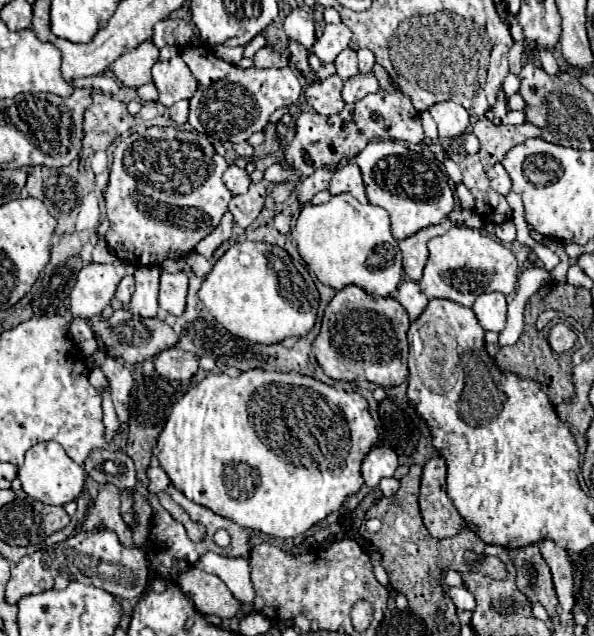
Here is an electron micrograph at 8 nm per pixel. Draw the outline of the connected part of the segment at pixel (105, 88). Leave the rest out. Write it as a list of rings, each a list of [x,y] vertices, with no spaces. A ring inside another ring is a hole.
[[[100,74],[100,76],[94,76],[94,78],[84,78],[84,80],[74,80],[72,86],[74,88],[94,88],[94,90],[100,88],[102,92],[112,94],[112,96],[118,94],[118,90],[120,90],[120,86],[108,74]]]

